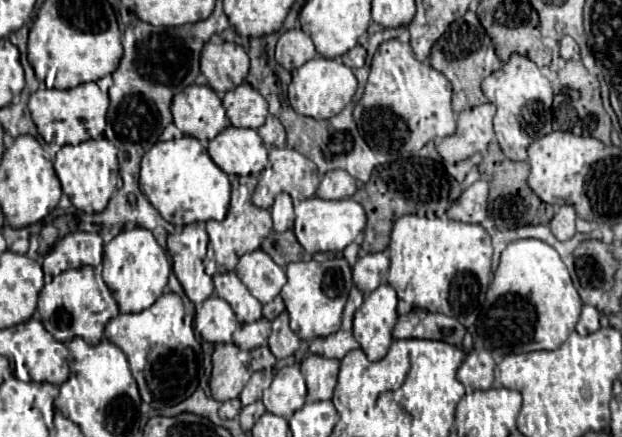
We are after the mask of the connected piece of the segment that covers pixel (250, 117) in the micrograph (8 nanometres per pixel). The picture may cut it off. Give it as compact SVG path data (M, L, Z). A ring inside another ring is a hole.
M243 83L223 97L223 105L231 125L259 129L267 117L267 101L249 83Z

